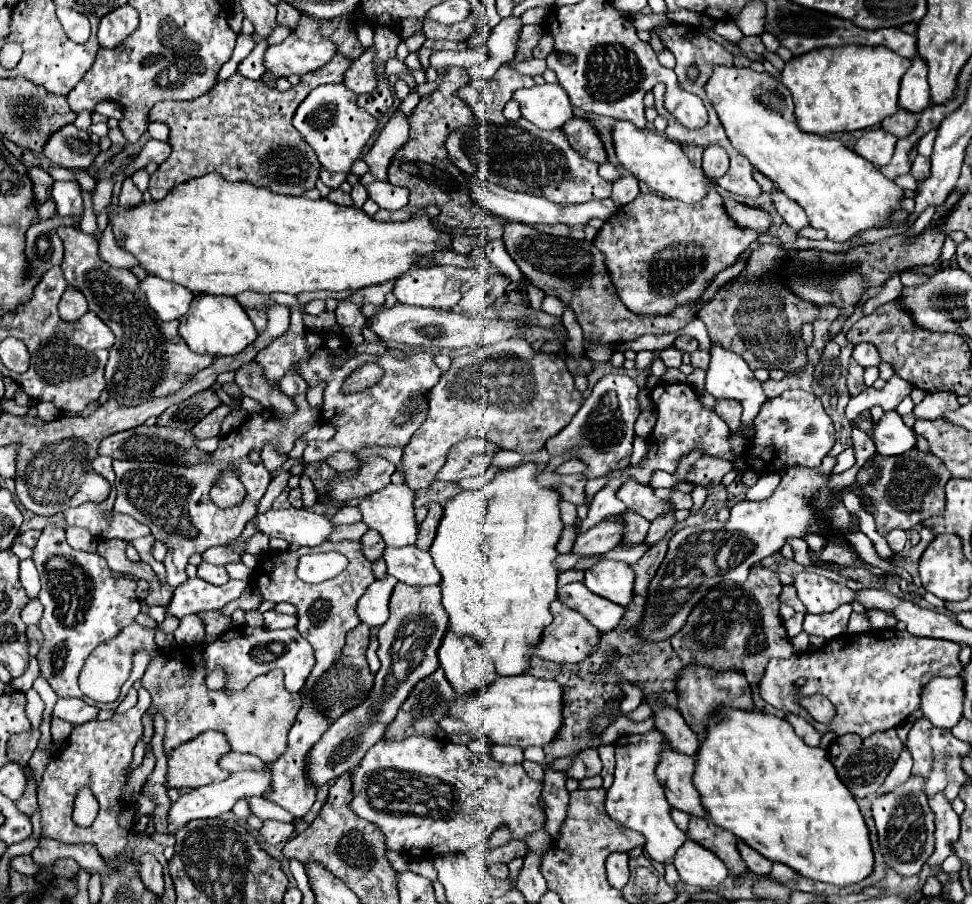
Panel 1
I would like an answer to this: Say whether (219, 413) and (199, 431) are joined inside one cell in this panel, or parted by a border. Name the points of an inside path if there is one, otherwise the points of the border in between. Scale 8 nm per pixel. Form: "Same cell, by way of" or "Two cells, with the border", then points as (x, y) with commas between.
Same cell, by way of (206, 421)

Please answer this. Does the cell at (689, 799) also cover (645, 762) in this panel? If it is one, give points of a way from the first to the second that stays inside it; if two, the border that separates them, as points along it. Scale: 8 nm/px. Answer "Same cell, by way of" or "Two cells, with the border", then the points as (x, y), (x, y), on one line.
Two cells, with the border (664, 739), (661, 744), (655, 774), (660, 785), (663, 787), (671, 808)

